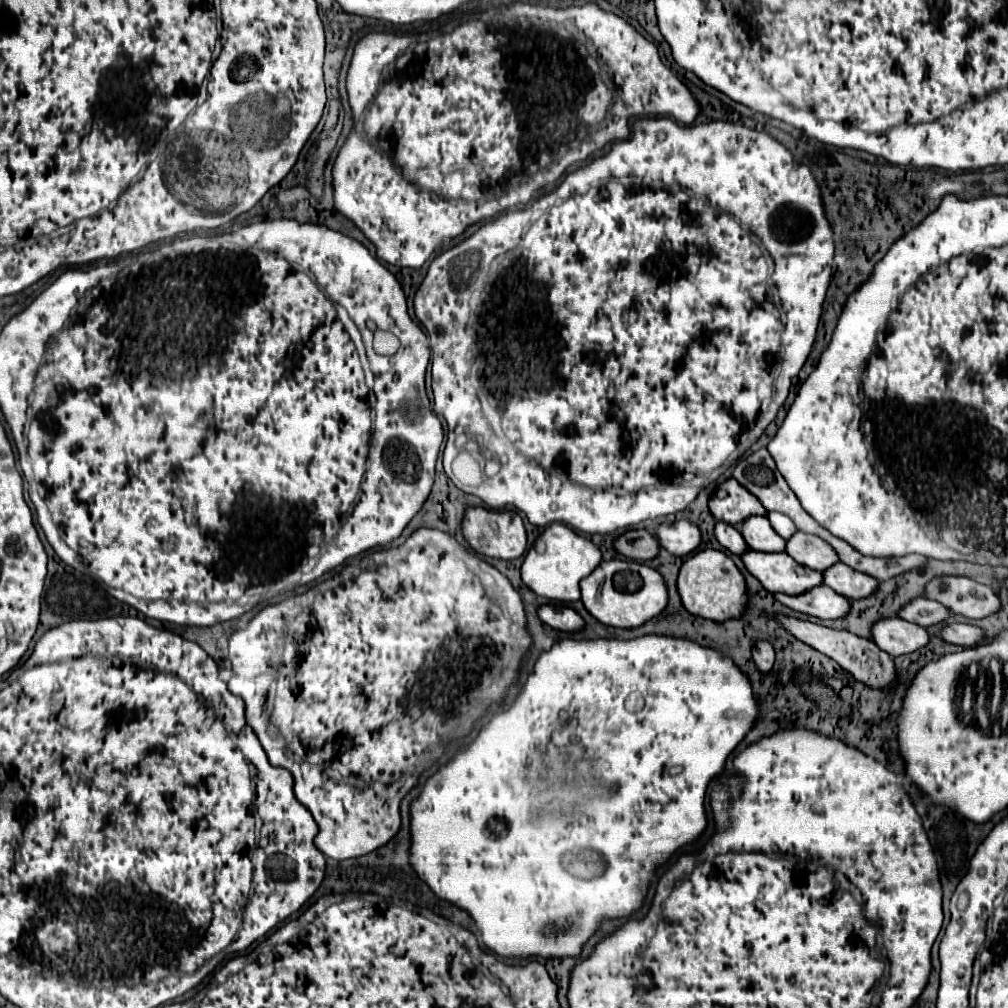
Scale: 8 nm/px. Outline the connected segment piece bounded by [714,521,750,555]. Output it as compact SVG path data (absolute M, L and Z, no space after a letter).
M718 521L714 533L716 533L716 539L720 541L720 545L724 545L728 551L732 551L732 553L736 553L736 555L742 555L742 553L750 551L750 547L748 547L748 543L744 541L742 533L740 533L736 527L732 527L732 525Z

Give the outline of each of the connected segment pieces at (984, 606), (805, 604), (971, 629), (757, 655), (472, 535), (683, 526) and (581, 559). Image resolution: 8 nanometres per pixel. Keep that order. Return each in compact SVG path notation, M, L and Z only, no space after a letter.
M944 577L934 579L926 589L928 599L936 599L950 607L952 613L970 619L982 619L1000 611L998 595L982 583L968 577Z
M820 585L796 597L790 595L774 595L774 597L794 611L820 619L842 619L850 611L850 601L826 585Z
M952 623L952 625L946 625L942 629L942 637L944 637L944 641L954 643L954 645L974 647L974 645L978 645L986 637L986 633L980 627L976 627L976 625Z
M758 641L754 645L752 655L754 655L756 667L758 667L760 673L768 673L772 669L772 665L774 665L774 649L772 649L772 645L768 641Z
M472 507L464 515L462 531L464 531L464 537L470 543L470 547L476 553L486 555L486 557L516 559L516 557L522 557L528 547L528 537L526 537L522 517L512 511L486 511L482 507Z
M680 519L674 523L662 523L656 531L660 545L672 555L688 555L702 543L702 531L696 523L688 519Z
M552 523L526 553L522 563L522 581L542 597L552 601L578 601L580 599L580 579L592 573L602 561L600 549L586 537L574 533L562 523Z

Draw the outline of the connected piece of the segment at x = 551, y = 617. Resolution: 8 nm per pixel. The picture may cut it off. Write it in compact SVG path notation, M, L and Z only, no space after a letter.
M556 603L542 605L538 609L538 615L546 625L554 627L556 631L564 631L564 633L578 633L586 625L584 619L566 605L556 605Z

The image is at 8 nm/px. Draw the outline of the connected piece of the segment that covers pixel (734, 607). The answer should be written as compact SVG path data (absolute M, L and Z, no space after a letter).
M704 549L686 559L678 575L678 593L688 613L716 623L738 619L748 605L748 585L736 563L722 551Z

